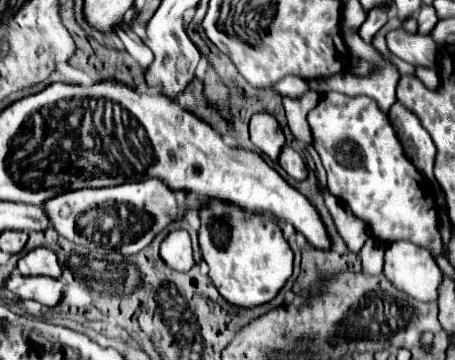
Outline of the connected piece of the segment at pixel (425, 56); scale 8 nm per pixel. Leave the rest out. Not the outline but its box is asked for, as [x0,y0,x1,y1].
[385,29,437,65]

